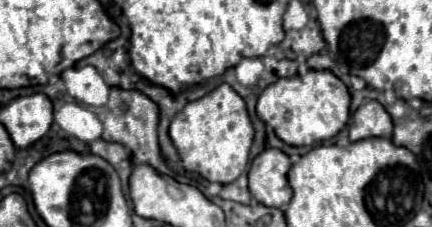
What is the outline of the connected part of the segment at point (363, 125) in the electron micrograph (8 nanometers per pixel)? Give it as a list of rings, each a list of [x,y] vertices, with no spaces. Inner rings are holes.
[[[365,100],[349,122],[349,140],[353,142],[369,136],[389,138],[391,134],[393,134],[393,120],[377,100]]]

